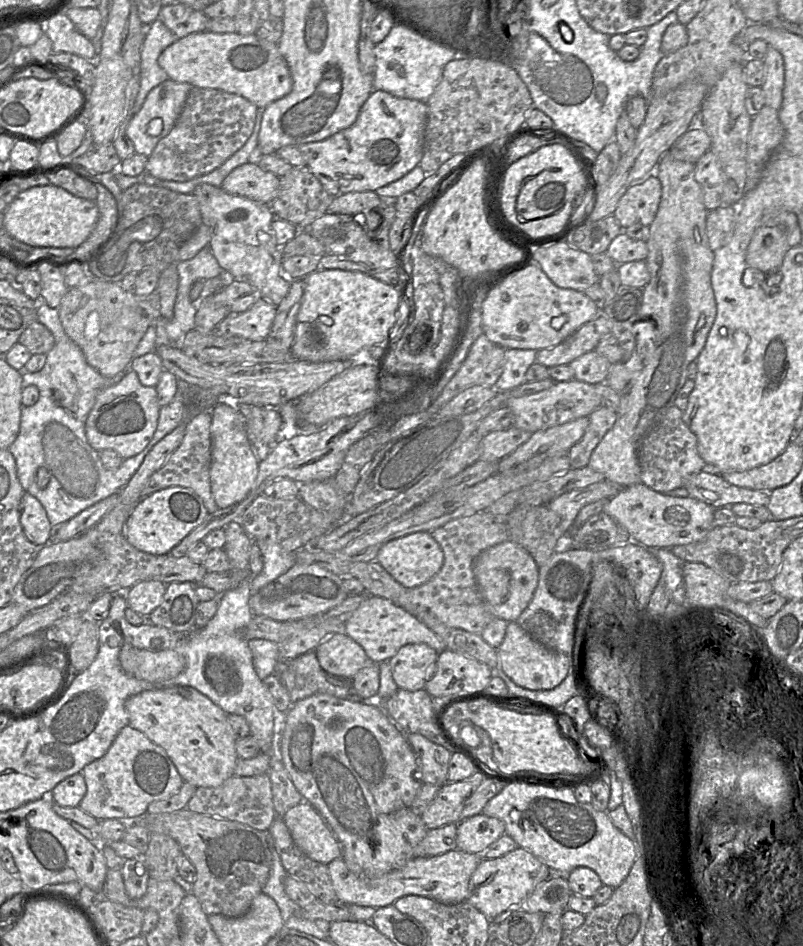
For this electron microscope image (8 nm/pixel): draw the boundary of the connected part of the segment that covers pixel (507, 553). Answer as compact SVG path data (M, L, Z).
M506 540L480 553L474 560L473 573L479 593L494 617L516 622L536 591L539 567L521 545Z

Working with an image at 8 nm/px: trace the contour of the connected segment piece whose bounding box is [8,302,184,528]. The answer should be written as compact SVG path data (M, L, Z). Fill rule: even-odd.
M40 302L37 304L36 313L38 321L53 334L55 344L46 354L45 365L40 371L22 372L23 389L30 385L36 386L39 399L32 406L22 407L20 430L8 450L15 458L16 473L21 486L42 504L51 526L55 528L99 501L119 493L151 449L181 423L184 418L184 403L178 380L178 391L169 404L160 408L157 428L146 448L123 460L116 469L105 468L100 453L93 449L87 440L85 423L98 394L118 384L128 371L134 370L129 365L114 377L103 377L87 363L79 346L65 333L58 308L51 308ZM41 467L46 468L50 474L49 484L44 489L39 489L36 484L36 473Z

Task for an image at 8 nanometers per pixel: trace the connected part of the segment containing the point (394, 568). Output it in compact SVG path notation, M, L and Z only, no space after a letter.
M415 532L386 543L375 561L403 587L412 589L428 582L440 571L444 554L430 532Z

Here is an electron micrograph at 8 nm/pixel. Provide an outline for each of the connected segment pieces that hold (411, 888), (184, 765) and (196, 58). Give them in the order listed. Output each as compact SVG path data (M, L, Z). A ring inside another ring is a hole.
M455 849L433 857L411 859L404 866L379 878L366 878L352 873L342 858L331 861L327 867L334 891L341 903L377 909L392 905L397 899L407 895L423 896L443 904L464 902L469 896L471 875L481 860L479 855Z
M174 686L143 691L125 702L129 726L162 747L178 773L195 787L218 787L233 776L239 760L228 714L193 687Z
M193 32L164 49L158 64L173 81L231 92L261 108L289 94L293 86L288 65L277 44L261 40L255 34Z

